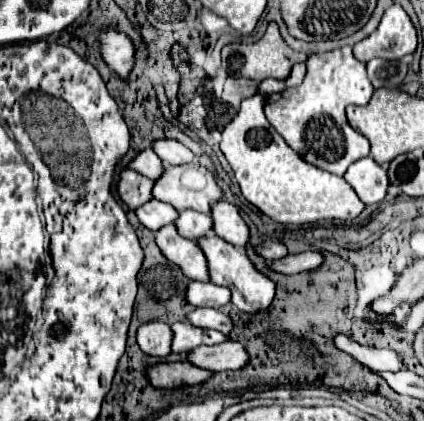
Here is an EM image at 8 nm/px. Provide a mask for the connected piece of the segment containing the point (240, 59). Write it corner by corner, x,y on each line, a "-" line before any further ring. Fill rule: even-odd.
268,23
268,29
264,33
264,37
252,45
244,45
244,43
230,43
222,49
222,69
230,75
230,77
246,77
246,79
254,79
254,81
262,81
262,79
286,79
294,67
296,59
294,59
294,51
284,43
278,25
276,23

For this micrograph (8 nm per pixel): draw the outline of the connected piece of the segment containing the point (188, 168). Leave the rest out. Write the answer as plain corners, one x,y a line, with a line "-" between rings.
196,161
164,167
162,175
154,181
152,195
158,201
170,203
178,211
194,209
202,213
210,213
210,203
222,199
214,173

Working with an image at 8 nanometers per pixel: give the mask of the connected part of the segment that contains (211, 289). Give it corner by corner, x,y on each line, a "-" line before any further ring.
190,281
186,287
186,301
194,307
212,307
212,305
228,305
230,303
230,291
226,287
214,285
210,281

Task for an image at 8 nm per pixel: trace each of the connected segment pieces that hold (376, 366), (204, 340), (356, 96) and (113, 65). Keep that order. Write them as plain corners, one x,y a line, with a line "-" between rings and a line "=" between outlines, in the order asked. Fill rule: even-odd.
336,335
334,337
334,345
348,353
350,357
354,357
358,363
370,367
372,371
402,371
402,359
398,357
396,351
388,351
388,349
376,349
376,347
368,347
368,345
360,345
354,339
346,337
346,335
=
174,323
172,325
172,353
188,353
198,345
216,345
226,341
226,335
214,329
200,329
190,323
=
340,47
340,49
334,49
334,51
328,51
328,53
310,53
308,59
306,59
306,77
304,81
298,85
298,87
292,87
292,89
284,89
280,93
274,93
274,95
268,95
266,99
266,117
270,121
270,125
284,137
284,141
304,159
308,161
310,165
316,165
324,171
330,171
334,175
344,175
346,169
362,159
362,157
368,157
370,155
370,143
364,135
356,133
350,125
348,125
348,119
346,119
346,105
366,105
374,93
374,87
368,79
368,73
366,73
366,63
358,61
354,55
352,55
352,47
=
108,29
108,33
100,33
102,43
102,57
108,63
108,67
122,79
128,79
132,65
134,65
134,47
132,41
114,29

